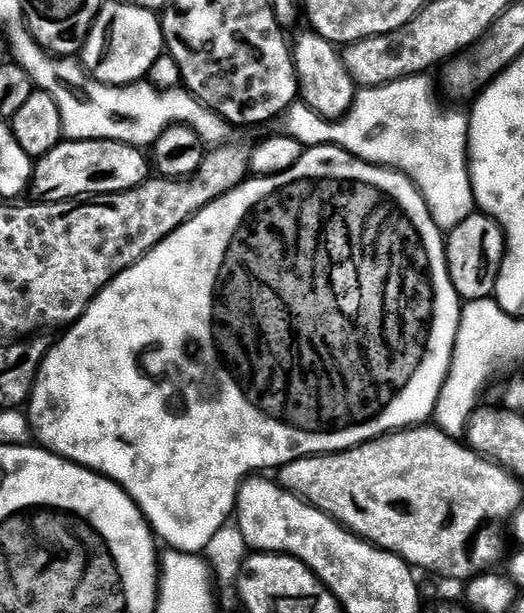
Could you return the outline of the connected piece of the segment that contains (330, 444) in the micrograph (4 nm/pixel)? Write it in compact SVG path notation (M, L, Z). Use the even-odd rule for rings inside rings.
M302 153L301 159L281 174L250 177L233 190L214 198L146 251L133 266L115 275L82 309L86 310L81 319L77 323L74 321L68 327L70 330L46 352L37 370L33 390L31 386L27 394L27 417L32 437L49 453L117 483L137 505L153 534L162 543L165 541L166 547L181 550L184 554L200 555L211 538L226 525L225 521L228 518L230 521L242 480L254 472L276 471L298 458L338 454L340 450L350 450L373 438L424 425L426 419L434 415L448 378L446 371L430 372L421 366L423 360L415 360L418 368L407 366L399 358L399 330L393 338L393 332L383 330L379 324L381 286L389 286L385 280L395 278L393 274L387 274L389 270L399 270L399 258L407 253L408 239L413 236L411 224L387 198L385 203L375 185L352 177L344 178L313 154L316 153Z

